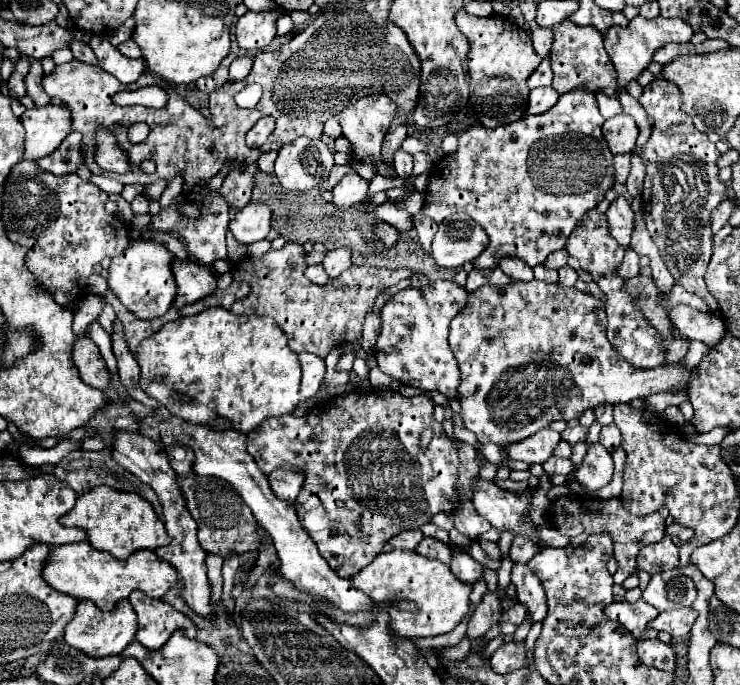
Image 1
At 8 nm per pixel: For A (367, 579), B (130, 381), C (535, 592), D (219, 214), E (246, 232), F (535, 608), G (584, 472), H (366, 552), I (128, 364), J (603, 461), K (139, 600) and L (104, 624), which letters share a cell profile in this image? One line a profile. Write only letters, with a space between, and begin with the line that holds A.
A
B I
C F
D
E
G J
H
K
L

